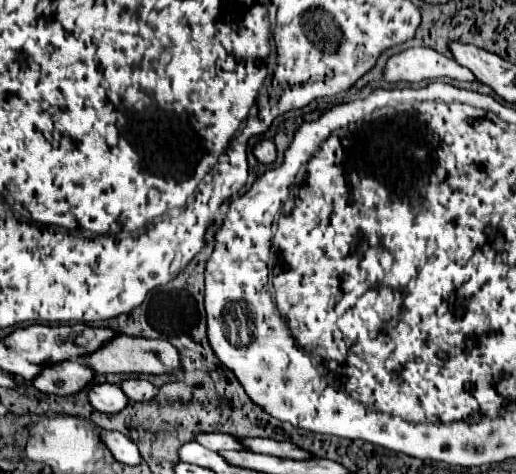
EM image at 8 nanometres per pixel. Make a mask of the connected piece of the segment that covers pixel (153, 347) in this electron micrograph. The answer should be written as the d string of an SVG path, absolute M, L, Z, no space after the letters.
M116 334L114 340L102 344L94 354L84 354L86 366L96 374L170 374L180 368L180 354L168 340L146 340Z

